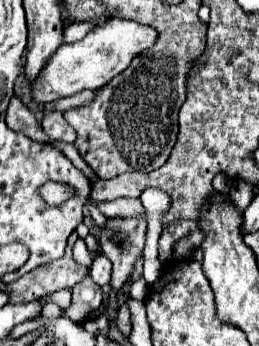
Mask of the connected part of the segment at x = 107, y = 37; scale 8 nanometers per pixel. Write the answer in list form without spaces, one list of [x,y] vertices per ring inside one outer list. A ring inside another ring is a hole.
[[[106,20],[106,24],[92,28],[80,42],[58,48],[58,52],[44,64],[36,80],[30,82],[30,98],[36,104],[48,104],[66,96],[74,96],[82,90],[98,90],[116,74],[120,74],[130,64],[132,56],[136,56],[136,52],[150,48],[154,40],[156,34],[152,34],[152,28],[144,28],[132,20]]]

